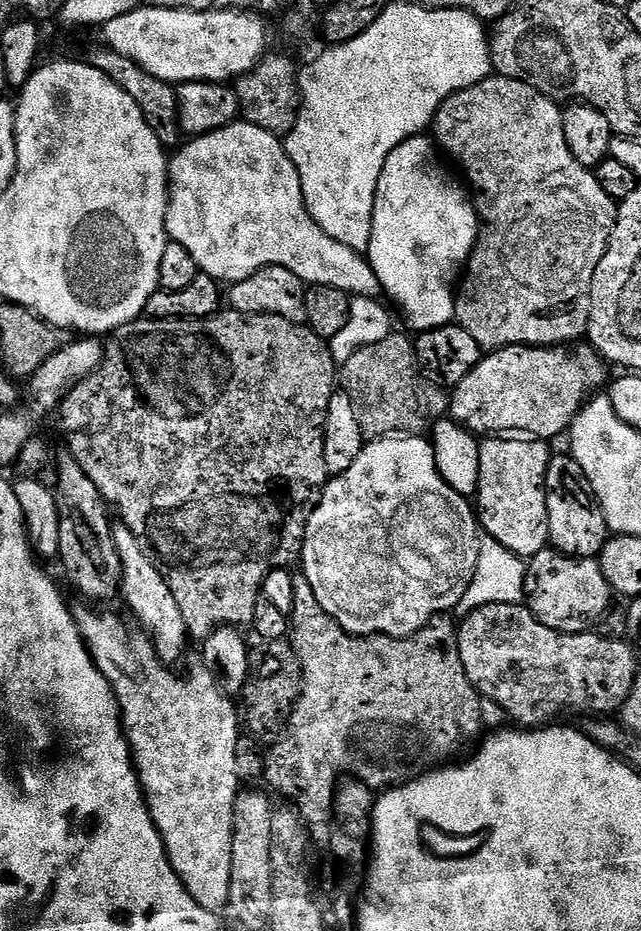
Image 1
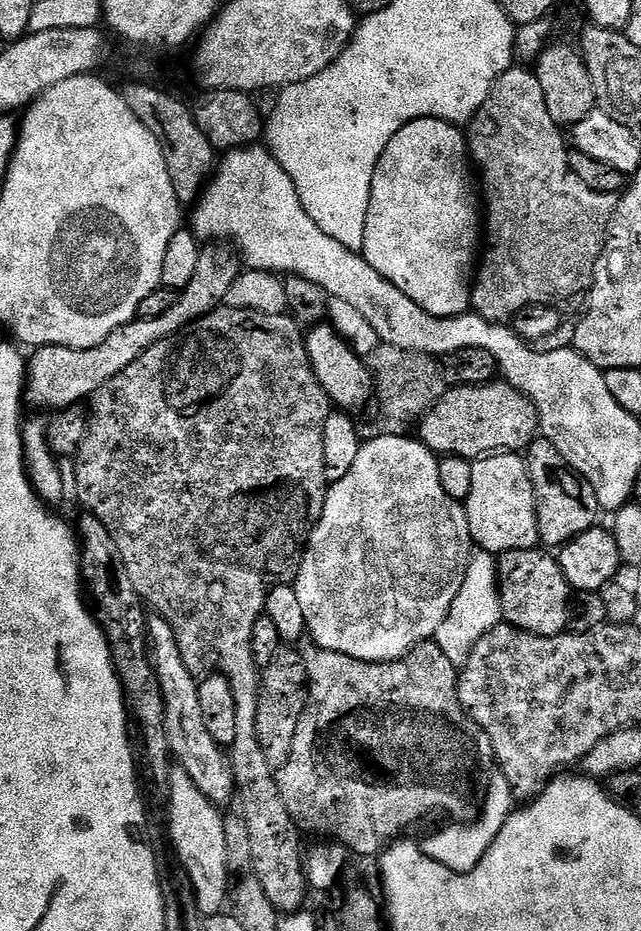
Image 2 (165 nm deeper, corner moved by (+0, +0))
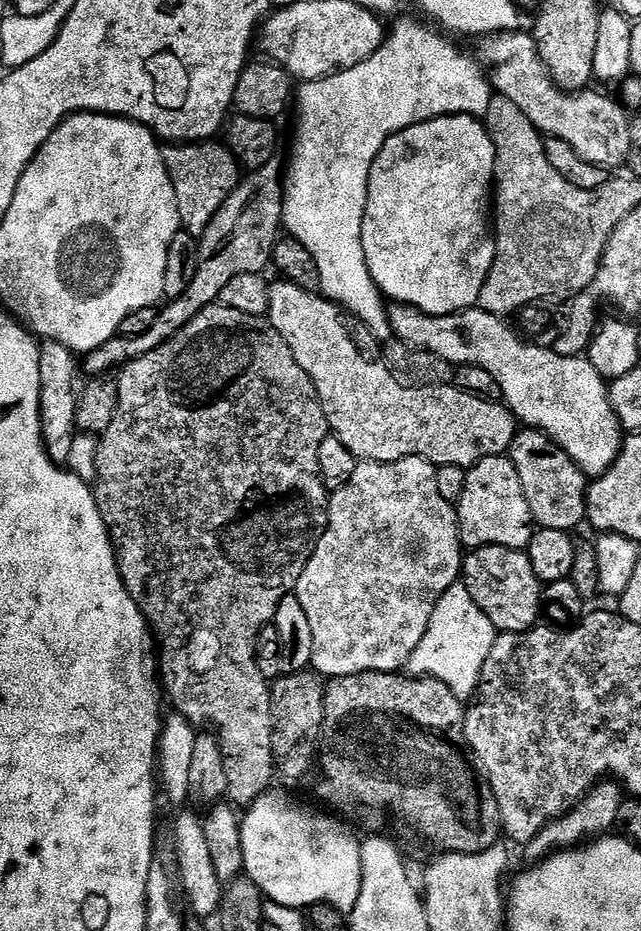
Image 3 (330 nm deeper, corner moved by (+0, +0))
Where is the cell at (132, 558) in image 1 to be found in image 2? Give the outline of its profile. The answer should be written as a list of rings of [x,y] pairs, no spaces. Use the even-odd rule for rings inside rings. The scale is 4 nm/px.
[[[152,614],[148,618],[148,643],[152,657],[152,668],[156,671],[158,686],[162,686],[162,702],[166,706],[166,738],[170,742],[175,763],[217,806],[233,803],[236,792],[236,780],[232,777],[232,761],[229,753],[206,730],[206,721],[202,719],[202,705],[198,698],[200,680],[188,669],[184,661],[184,652],[180,649],[181,637],[161,616]]]

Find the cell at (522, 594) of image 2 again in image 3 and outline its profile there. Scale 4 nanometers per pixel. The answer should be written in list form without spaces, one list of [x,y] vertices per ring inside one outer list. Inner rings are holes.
[[[486,546],[485,548],[471,549],[465,555],[464,563],[462,565],[462,583],[472,591],[473,598],[478,602],[478,606],[486,614],[486,618],[490,618],[490,622],[496,628],[497,633],[501,632],[528,632],[531,628],[537,627],[541,623],[540,608],[542,612],[542,605],[545,603],[544,593],[542,591],[542,581],[538,574],[534,574],[534,566],[530,562],[527,551],[518,548],[507,548],[506,546]]]

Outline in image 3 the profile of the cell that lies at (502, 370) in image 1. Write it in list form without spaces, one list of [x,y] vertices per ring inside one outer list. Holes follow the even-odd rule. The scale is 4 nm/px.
[[[287,282],[279,283],[270,287],[266,319],[272,323],[274,330],[278,330],[278,334],[282,334],[282,338],[286,338],[286,346],[290,346],[294,358],[298,358],[298,366],[310,374],[331,435],[339,438],[342,446],[355,454],[357,461],[373,460],[389,464],[407,456],[420,456],[437,466],[445,464],[467,470],[482,458],[507,453],[518,431],[516,415],[507,404],[471,396],[452,384],[433,388],[406,386],[384,363],[381,345],[357,316],[351,316],[323,294],[307,292]]]

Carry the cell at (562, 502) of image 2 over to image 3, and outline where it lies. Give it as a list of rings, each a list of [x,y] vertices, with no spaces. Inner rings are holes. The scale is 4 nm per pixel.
[[[525,427],[517,431],[506,455],[514,462],[514,470],[518,470],[518,482],[522,482],[530,514],[539,527],[571,533],[572,528],[585,523],[586,477],[566,450],[559,448],[546,433]]]

